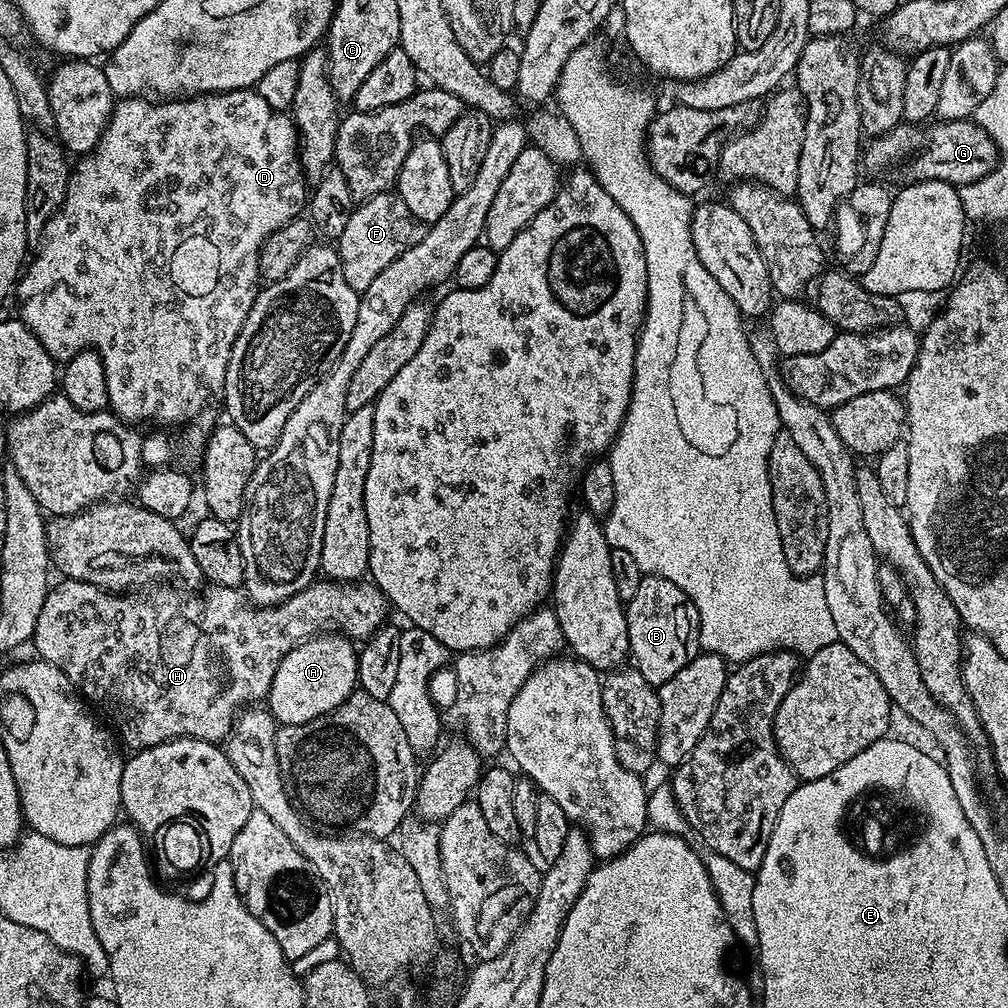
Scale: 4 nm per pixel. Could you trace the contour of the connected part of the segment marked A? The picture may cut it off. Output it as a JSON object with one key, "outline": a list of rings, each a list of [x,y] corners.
{"outline":[[[332,630],[317,634],[290,650],[290,654],[282,658],[268,691],[266,708],[272,719],[277,725],[305,724],[342,706],[342,702],[346,702],[346,698],[358,688],[357,655],[357,645],[347,635]]]}

